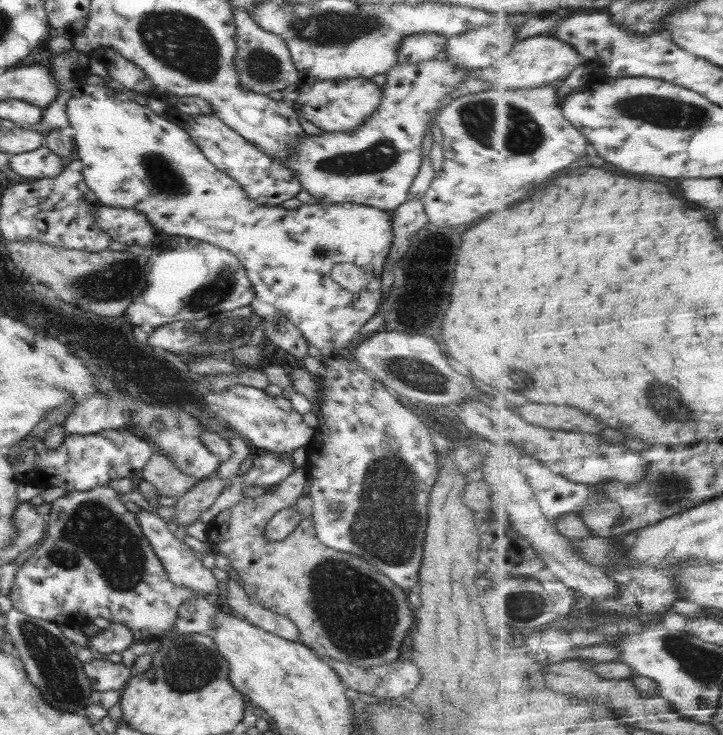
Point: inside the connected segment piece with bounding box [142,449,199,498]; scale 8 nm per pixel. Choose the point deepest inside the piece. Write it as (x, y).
(160, 471)

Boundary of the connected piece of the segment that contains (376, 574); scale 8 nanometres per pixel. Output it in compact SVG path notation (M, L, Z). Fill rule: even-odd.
M300 467L279 482L276 490L268 491L257 498L244 495L238 504L220 512L207 524L207 542L211 544L213 552L230 560L230 566L243 580L240 586L250 600L294 621L300 629L298 642L310 647L318 657L350 662L366 670L389 665L398 659L402 640L406 638L410 628L415 626L413 608L407 600L407 592L362 557L324 546L318 540L312 516L303 518L294 532L282 541L268 539L264 534L269 519L306 493L307 480L305 467Z

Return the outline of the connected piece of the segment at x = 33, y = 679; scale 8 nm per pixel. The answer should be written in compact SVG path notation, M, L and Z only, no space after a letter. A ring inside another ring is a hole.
M14 608L4 615L5 636L23 663L29 682L40 692L46 704L61 712L85 716L93 691L90 680L83 672L83 663L77 658L77 645L64 637L55 622L28 616Z

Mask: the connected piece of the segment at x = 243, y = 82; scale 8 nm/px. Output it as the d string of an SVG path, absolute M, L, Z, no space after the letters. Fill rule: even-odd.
M234 7L232 14L236 24L234 68L238 72L240 86L244 90L267 95L269 92L282 90L289 84L299 82L298 72L284 40L277 34L266 32L266 30L260 28L244 9Z

